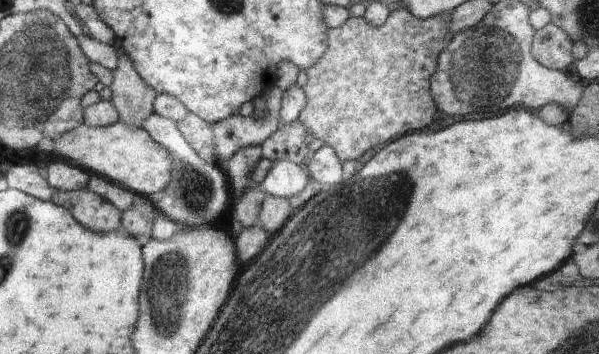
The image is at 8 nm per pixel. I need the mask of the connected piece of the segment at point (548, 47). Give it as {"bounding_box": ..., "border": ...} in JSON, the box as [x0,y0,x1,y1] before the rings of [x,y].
{"bounding_box":[532,22,574,70],"border":[[[549,22],[537,30],[536,40],[532,42],[532,54],[550,69],[569,70],[574,61],[573,43],[569,34]]]}

